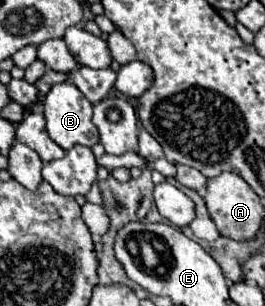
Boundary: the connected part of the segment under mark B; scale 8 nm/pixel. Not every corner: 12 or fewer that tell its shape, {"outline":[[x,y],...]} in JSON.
{"outline":[[73,83],[43,101],[49,137],[61,147],[99,143],[93,105]]}

